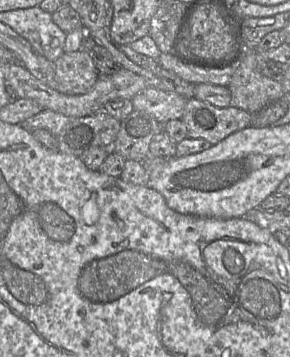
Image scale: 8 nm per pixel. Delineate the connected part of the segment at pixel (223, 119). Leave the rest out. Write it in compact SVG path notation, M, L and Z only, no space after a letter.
M189 98L181 120L187 128L188 138L204 139L215 145L250 126L251 114L238 107L216 107L206 101Z

